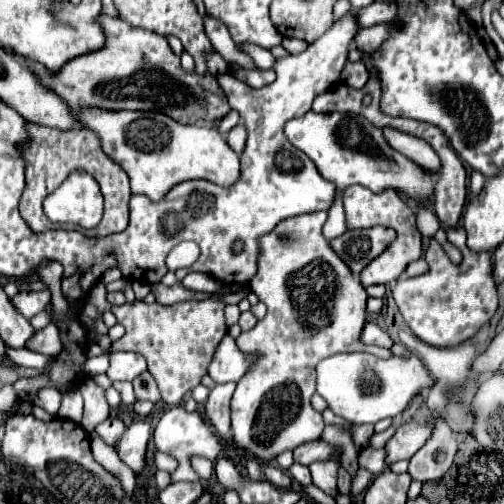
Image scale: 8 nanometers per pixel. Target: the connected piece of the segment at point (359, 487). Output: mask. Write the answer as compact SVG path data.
M358 469L356 475L351 480L350 493L353 496L360 495L372 481L372 473L368 473L366 469Z

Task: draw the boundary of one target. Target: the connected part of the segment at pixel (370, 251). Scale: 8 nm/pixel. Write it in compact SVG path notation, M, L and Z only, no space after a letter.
M372 227L372 229L350 229L344 235L330 241L332 249L342 257L342 261L358 275L370 261L374 261L384 249L396 239L394 229Z

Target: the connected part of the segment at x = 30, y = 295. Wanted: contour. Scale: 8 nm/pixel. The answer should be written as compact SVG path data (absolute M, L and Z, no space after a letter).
M18 291L12 297L12 305L16 305L20 315L32 319L36 313L46 311L50 305L50 291Z

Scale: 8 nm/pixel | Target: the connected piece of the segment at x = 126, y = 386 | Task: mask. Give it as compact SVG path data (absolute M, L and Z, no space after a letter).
M117 381L114 382L113 387L120 393L122 404L124 406L130 406L135 403L135 394L133 385L128 381Z

